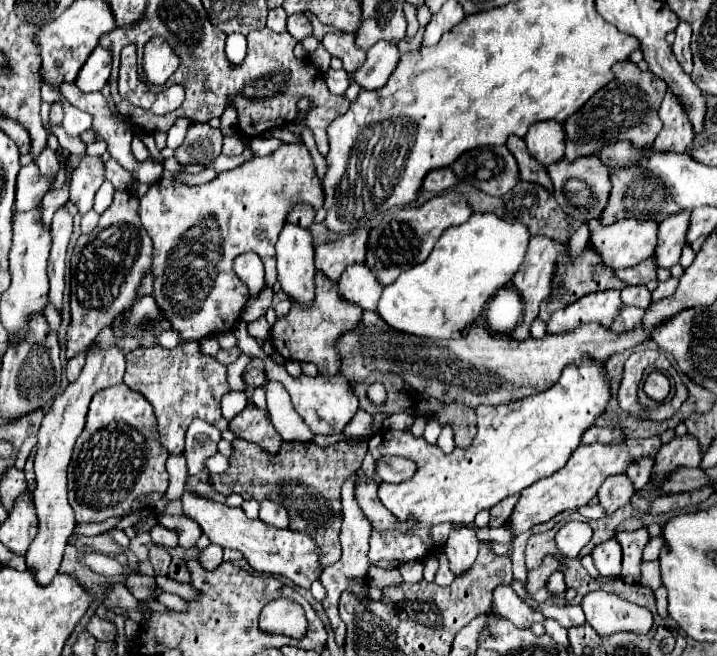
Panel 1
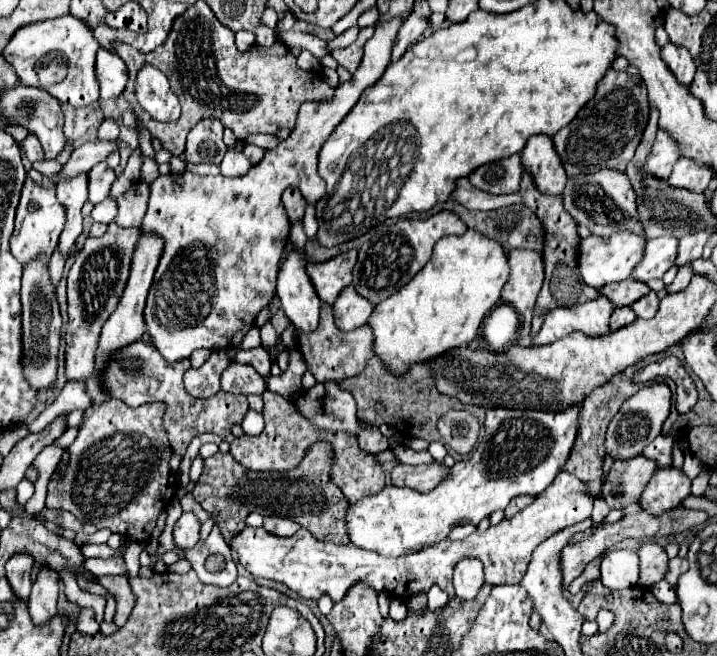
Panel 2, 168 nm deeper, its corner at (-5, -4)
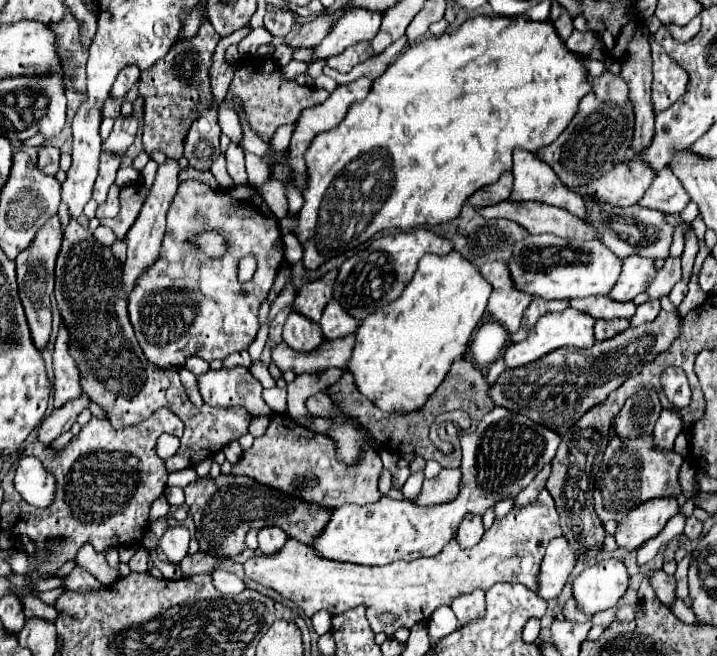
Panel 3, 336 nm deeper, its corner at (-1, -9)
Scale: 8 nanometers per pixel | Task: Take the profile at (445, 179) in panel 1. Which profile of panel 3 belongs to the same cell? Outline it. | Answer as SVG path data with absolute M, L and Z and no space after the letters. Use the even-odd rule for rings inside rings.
M501 201L497 205L479 207L477 213L485 219L511 219L523 225L529 233L553 233L565 239L597 239L597 231L565 209L537 201Z

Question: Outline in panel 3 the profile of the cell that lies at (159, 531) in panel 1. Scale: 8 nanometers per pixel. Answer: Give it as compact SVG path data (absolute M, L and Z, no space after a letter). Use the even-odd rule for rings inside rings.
M215 569L211 573L213 577L213 585L223 593L223 595L237 595L239 591L245 589L245 583L243 579L239 579L235 573L229 573L229 571L223 571L223 569Z

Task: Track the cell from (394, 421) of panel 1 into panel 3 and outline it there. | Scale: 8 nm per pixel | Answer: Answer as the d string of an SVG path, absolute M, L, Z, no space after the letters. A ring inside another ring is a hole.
M327 369L327 371L319 371L319 373L297 375L297 379L287 385L287 413L295 421L309 426L313 431L327 435L328 431L331 431L331 427L329 427L331 421L322 417L311 418L305 407L305 401L309 399L309 395L325 391L329 387L329 383L335 383L341 375L343 375L341 369Z

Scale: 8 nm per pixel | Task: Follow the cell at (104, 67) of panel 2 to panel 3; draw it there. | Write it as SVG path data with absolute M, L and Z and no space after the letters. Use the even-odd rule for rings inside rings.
M129 65L129 67L121 69L121 75L119 75L119 77L115 79L115 83L113 83L111 97L115 97L115 99L123 97L123 95L137 83L137 79L139 79L139 69L137 69L135 65Z

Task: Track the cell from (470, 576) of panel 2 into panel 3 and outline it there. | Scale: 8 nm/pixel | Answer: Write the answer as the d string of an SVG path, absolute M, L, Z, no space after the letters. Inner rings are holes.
M477 589L477 591L471 591L469 595L459 595L457 599L453 599L451 609L457 615L461 625L475 621L485 611L485 591Z

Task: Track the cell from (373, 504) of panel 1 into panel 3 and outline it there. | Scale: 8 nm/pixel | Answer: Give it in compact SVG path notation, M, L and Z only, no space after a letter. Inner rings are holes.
M273 413L265 435L257 437L255 443L243 451L231 473L253 477L263 485L275 487L287 495L303 497L307 501L311 499L311 503L321 503L323 507L341 507L345 503L375 503L381 497L377 489L381 471L383 463L373 447L365 447L365 455L361 455L361 463L357 463L357 467L345 467L337 459L333 439L297 425L289 415Z

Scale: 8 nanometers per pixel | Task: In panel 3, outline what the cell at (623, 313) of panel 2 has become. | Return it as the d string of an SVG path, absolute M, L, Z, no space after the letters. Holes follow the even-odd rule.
M599 319L595 323L595 337L597 337L597 341L605 341L625 329L629 329L629 319L611 319L611 321Z

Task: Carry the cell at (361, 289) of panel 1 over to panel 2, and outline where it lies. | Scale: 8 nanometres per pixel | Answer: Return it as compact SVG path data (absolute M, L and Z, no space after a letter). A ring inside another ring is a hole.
M347 286L337 296L337 300L333 304L335 324L343 332L349 332L349 330L355 330L355 328L367 324L371 312L373 312L373 304L371 302L365 302L365 298L361 298L353 290L353 286Z

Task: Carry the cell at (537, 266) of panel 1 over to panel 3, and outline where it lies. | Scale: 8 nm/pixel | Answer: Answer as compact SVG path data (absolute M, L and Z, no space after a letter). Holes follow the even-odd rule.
M505 261L485 263L481 265L481 273L493 285L493 293L487 305L489 315L497 319L509 333L515 333L521 327L523 311L529 307L533 297L525 295L525 291L517 291Z

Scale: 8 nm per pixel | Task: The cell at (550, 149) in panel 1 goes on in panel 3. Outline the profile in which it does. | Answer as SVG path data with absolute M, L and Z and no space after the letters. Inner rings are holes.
M517 149L513 153L513 191L511 199L521 201L541 201L555 207L565 207L569 213L577 217L585 217L585 205L581 195L567 189L555 175L553 169L541 159L537 159L535 153Z

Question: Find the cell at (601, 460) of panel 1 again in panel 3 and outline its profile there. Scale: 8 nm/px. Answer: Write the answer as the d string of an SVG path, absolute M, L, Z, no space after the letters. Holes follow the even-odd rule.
M543 489L535 503L521 511L511 511L503 519L495 521L471 549L461 549L455 541L451 541L437 557L421 557L371 567L321 559L311 545L289 539L287 545L273 555L257 555L247 559L243 569L255 583L293 599L307 613L307 617L313 617L321 609L329 611L331 615L339 615L357 605L365 605L369 609L369 623L373 631L385 631L391 637L397 627L413 627L419 621L427 621L437 605L451 605L459 593L473 591L475 587L487 591L499 581L509 581L523 583L535 591L545 545L553 537L561 537L559 515L553 497L547 489ZM383 613L395 615L395 621L389 625L383 623Z

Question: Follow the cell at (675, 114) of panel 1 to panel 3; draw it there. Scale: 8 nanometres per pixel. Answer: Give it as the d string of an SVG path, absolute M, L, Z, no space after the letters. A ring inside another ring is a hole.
M635 159L633 163L619 163L603 177L587 183L579 189L581 195L593 195L599 201L607 201L611 205L627 207L635 205L641 195L649 189L649 183L653 183L653 175L657 175L649 163L643 159Z

